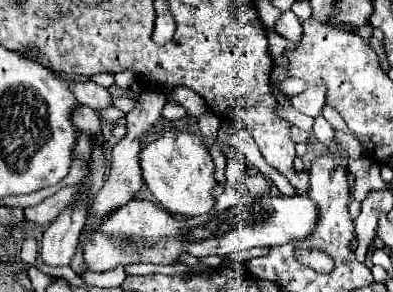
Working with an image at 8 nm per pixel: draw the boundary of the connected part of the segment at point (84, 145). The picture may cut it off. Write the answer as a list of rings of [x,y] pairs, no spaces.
[[[79,132],[77,144],[75,144],[75,150],[73,150],[73,156],[75,158],[85,158],[87,162],[91,162],[91,138],[87,134]]]

